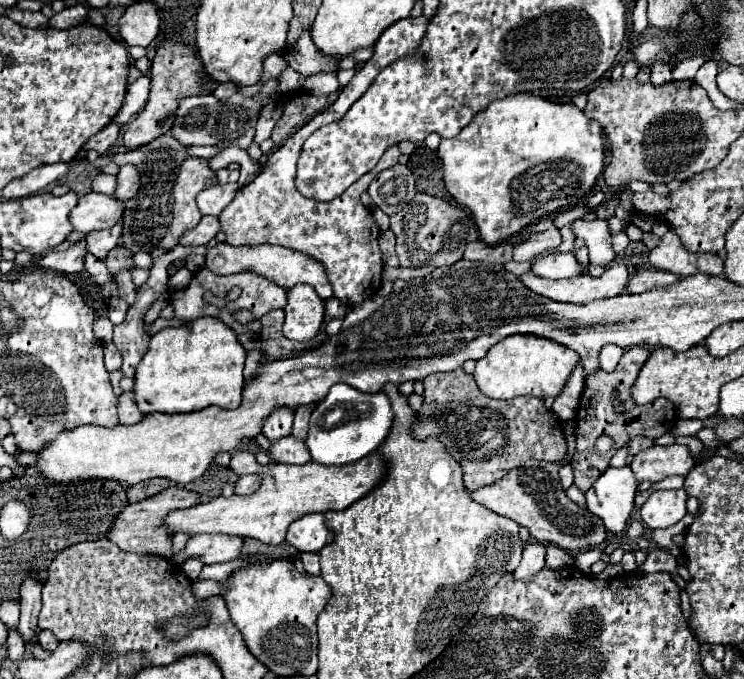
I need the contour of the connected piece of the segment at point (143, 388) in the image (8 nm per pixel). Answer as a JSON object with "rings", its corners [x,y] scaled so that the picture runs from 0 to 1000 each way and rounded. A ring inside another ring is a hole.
{"rings":[[[270,467],[243,482],[219,482],[203,493],[200,514],[181,543],[179,588],[192,611],[257,608],[281,596],[316,602],[329,567],[329,520],[319,493],[289,467]]]}

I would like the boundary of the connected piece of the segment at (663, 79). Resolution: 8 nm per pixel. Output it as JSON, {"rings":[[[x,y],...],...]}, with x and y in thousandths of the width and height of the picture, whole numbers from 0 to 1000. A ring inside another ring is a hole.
{"rings":[[[880,93],[875,105],[875,122],[878,125],[891,125],[902,119],[902,99],[897,93]]]}

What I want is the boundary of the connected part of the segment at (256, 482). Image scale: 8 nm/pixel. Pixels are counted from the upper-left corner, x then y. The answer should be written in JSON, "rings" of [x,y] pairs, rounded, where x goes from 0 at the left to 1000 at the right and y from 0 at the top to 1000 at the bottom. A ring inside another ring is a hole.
{"rings":[[[327,700],[316,711],[316,729],[336,729],[343,725],[351,711],[348,700]]]}

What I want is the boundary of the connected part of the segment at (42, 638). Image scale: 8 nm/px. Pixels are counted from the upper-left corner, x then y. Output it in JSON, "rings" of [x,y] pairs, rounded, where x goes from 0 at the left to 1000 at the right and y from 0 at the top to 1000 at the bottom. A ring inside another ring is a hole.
{"rings":[[[52,929],[52,932],[50,932],[50,944],[52,944],[52,950],[55,950],[58,956],[63,956],[63,959],[74,959],[77,950],[79,950],[77,938],[74,938],[69,929]]]}

